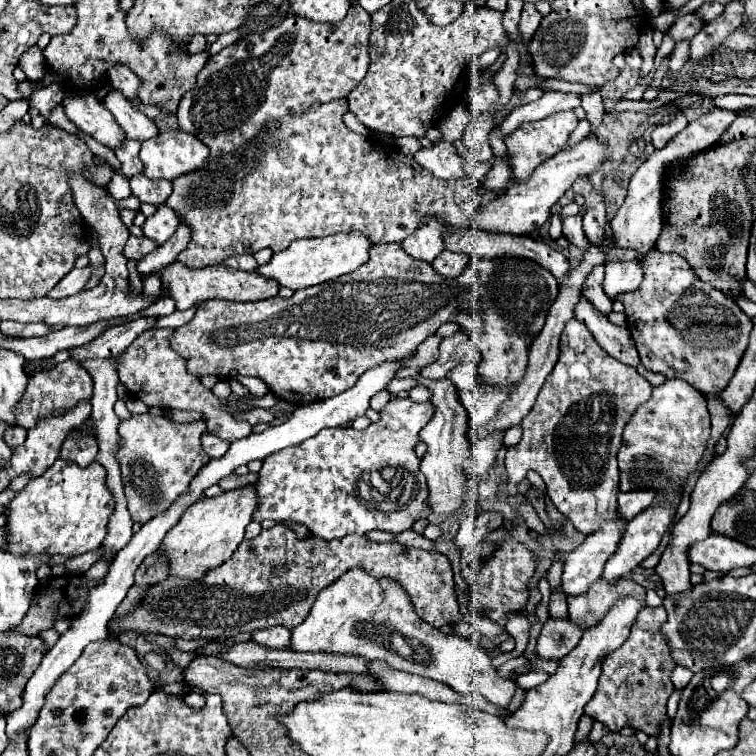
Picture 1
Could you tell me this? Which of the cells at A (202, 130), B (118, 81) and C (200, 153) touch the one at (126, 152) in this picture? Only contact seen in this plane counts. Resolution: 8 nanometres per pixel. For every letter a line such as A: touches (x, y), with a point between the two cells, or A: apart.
A: apart
B: apart
C: touches (140, 158)

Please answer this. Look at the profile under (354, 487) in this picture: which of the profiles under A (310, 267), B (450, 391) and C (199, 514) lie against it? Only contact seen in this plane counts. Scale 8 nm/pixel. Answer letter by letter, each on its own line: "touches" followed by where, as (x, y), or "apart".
A: apart
B: touches (426, 485)
C: touches (258, 500)

